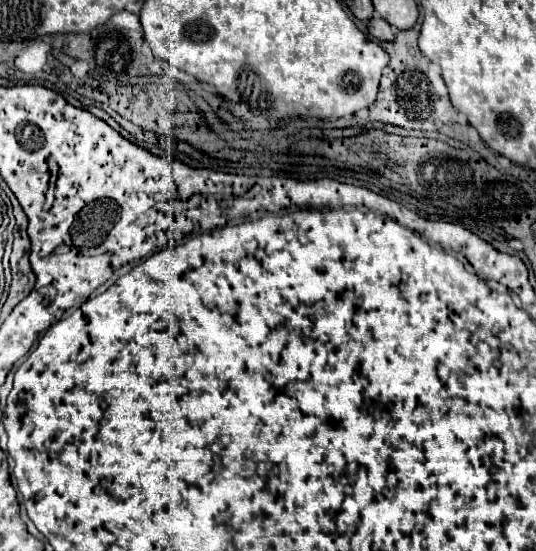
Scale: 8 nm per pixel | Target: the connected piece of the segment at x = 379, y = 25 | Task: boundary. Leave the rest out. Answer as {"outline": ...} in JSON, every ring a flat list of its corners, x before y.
{"outline":[[374,16,368,24,368,32,370,32,370,36,372,38,376,38,376,40,384,40,384,42,392,42,394,38,396,38,396,34,394,34,394,28,386,22,386,20,382,20,380,16]]}

